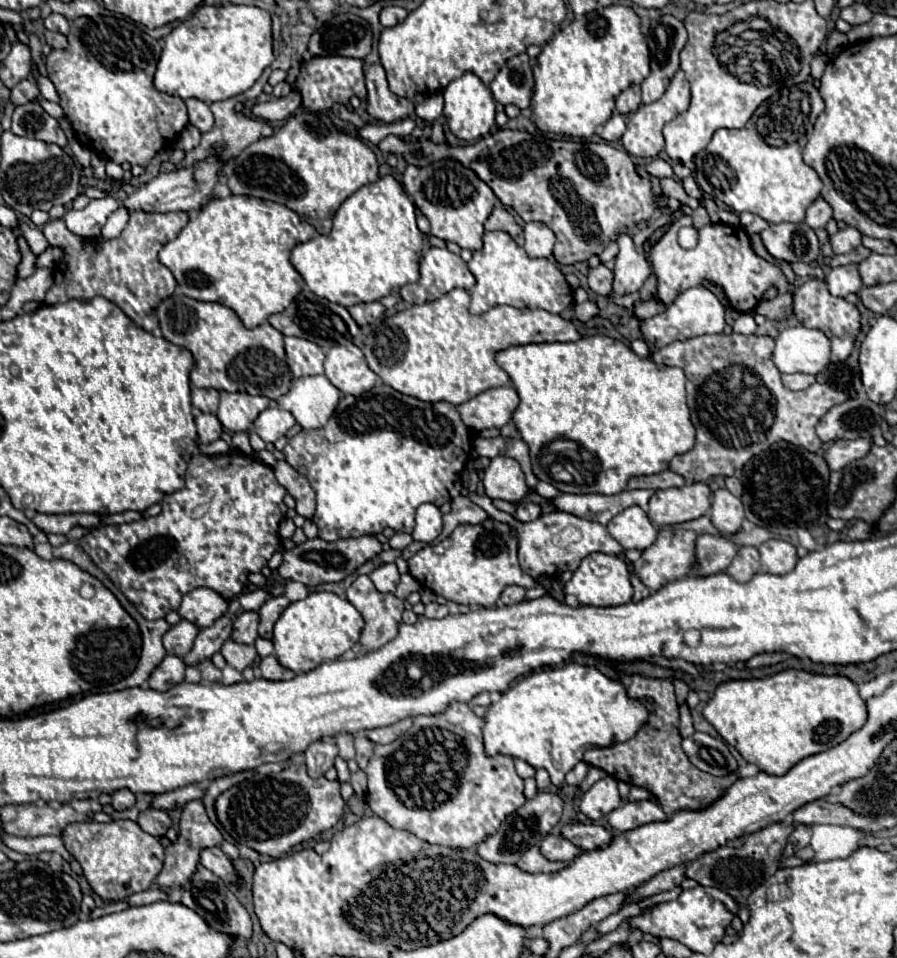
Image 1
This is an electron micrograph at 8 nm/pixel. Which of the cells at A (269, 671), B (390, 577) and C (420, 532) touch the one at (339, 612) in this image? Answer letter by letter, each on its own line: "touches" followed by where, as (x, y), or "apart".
A: touches (282, 664)
B: apart
C: apart

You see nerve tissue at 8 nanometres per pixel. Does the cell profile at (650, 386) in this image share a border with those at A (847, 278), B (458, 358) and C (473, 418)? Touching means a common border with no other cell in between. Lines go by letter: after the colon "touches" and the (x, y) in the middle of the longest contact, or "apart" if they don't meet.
A: apart
B: touches (526, 344)
C: touches (518, 398)

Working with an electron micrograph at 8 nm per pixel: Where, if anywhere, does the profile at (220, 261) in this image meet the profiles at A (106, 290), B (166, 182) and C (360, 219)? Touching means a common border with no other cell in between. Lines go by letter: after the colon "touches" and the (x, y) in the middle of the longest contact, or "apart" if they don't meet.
A: touches (164, 264)
B: touches (204, 203)
C: touches (294, 266)

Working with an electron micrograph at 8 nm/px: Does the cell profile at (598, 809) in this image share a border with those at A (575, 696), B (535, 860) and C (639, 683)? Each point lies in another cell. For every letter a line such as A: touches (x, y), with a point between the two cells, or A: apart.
A: apart
B: apart
C: touches (611, 776)

